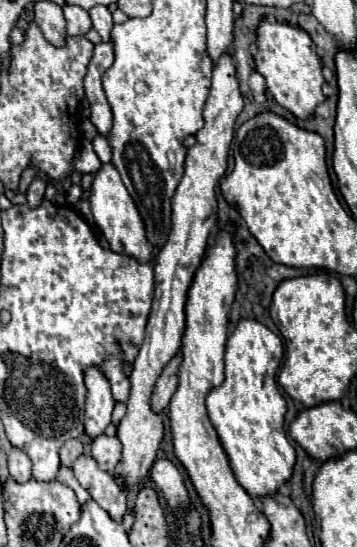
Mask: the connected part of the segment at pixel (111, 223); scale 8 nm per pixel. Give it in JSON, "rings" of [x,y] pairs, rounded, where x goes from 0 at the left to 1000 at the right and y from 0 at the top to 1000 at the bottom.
{"rings":[[[289,298],[283,309],[261,316],[249,371],[255,371],[266,408],[294,430],[294,437],[305,441],[317,459],[384,470],[384,477],[417,477],[429,470],[429,452],[417,448],[417,441],[406,441],[406,419],[395,419],[395,393],[384,389],[373,364],[361,360],[328,309],[311,298]]]}

